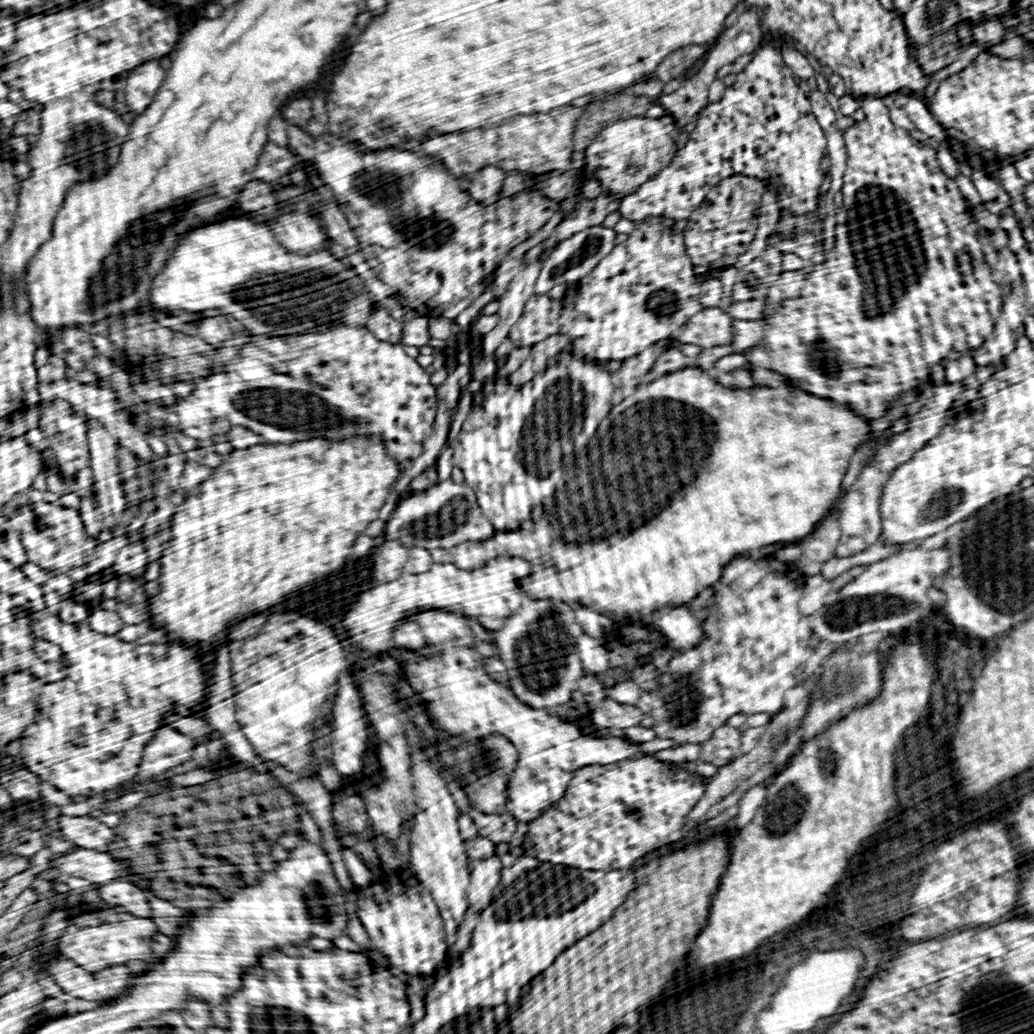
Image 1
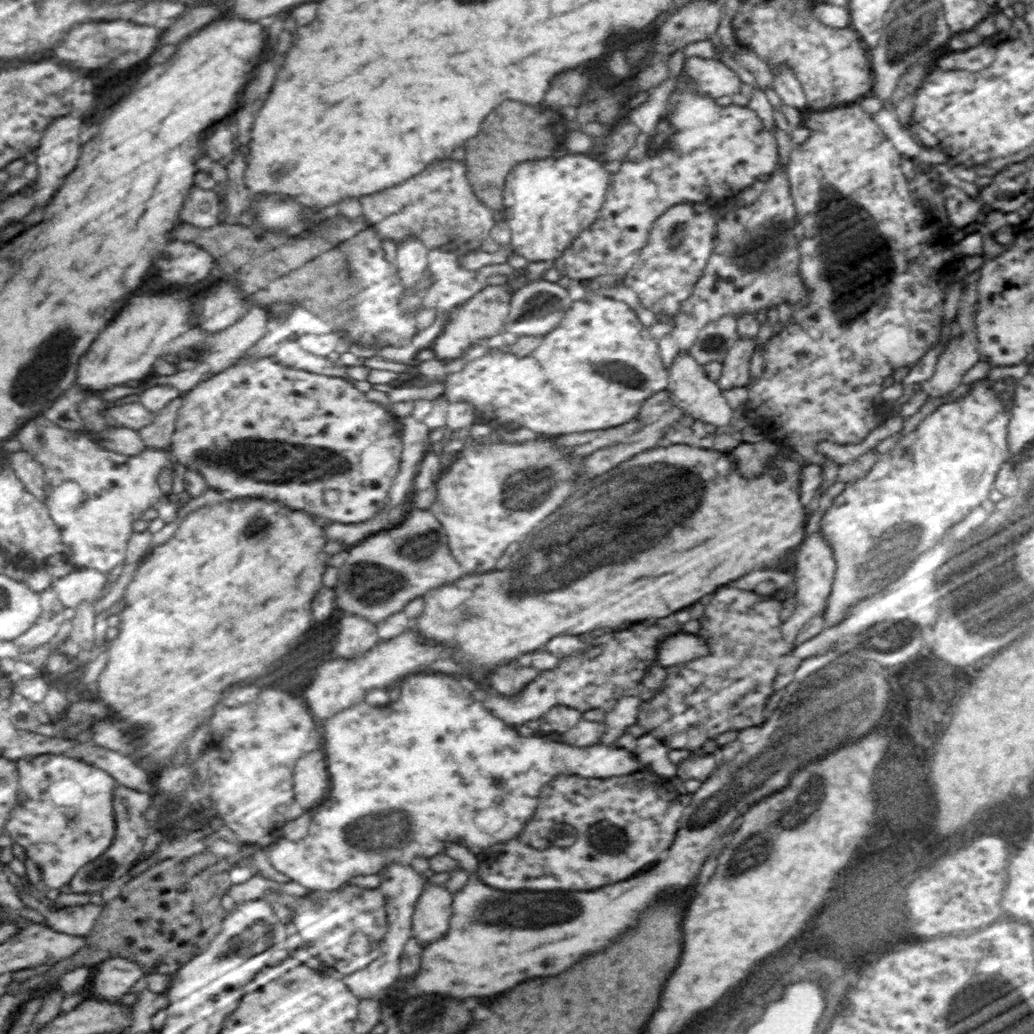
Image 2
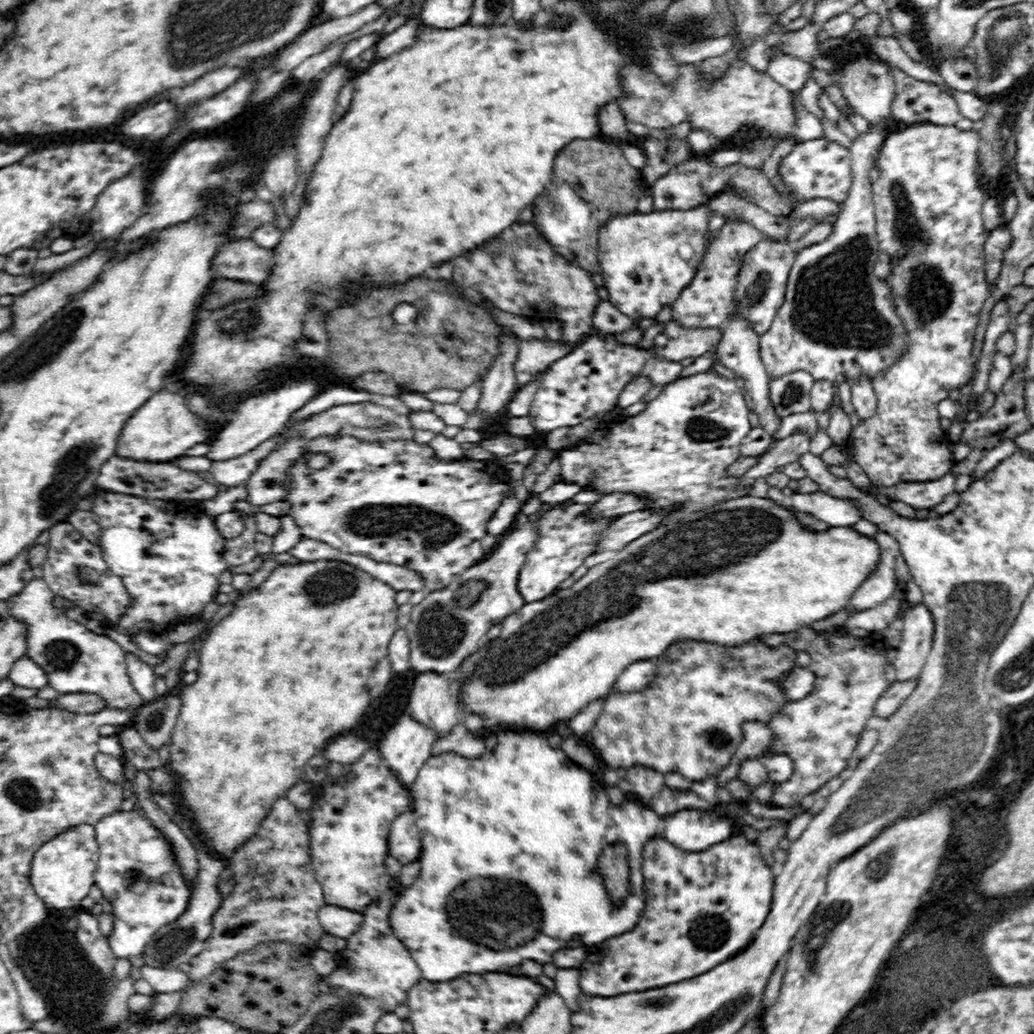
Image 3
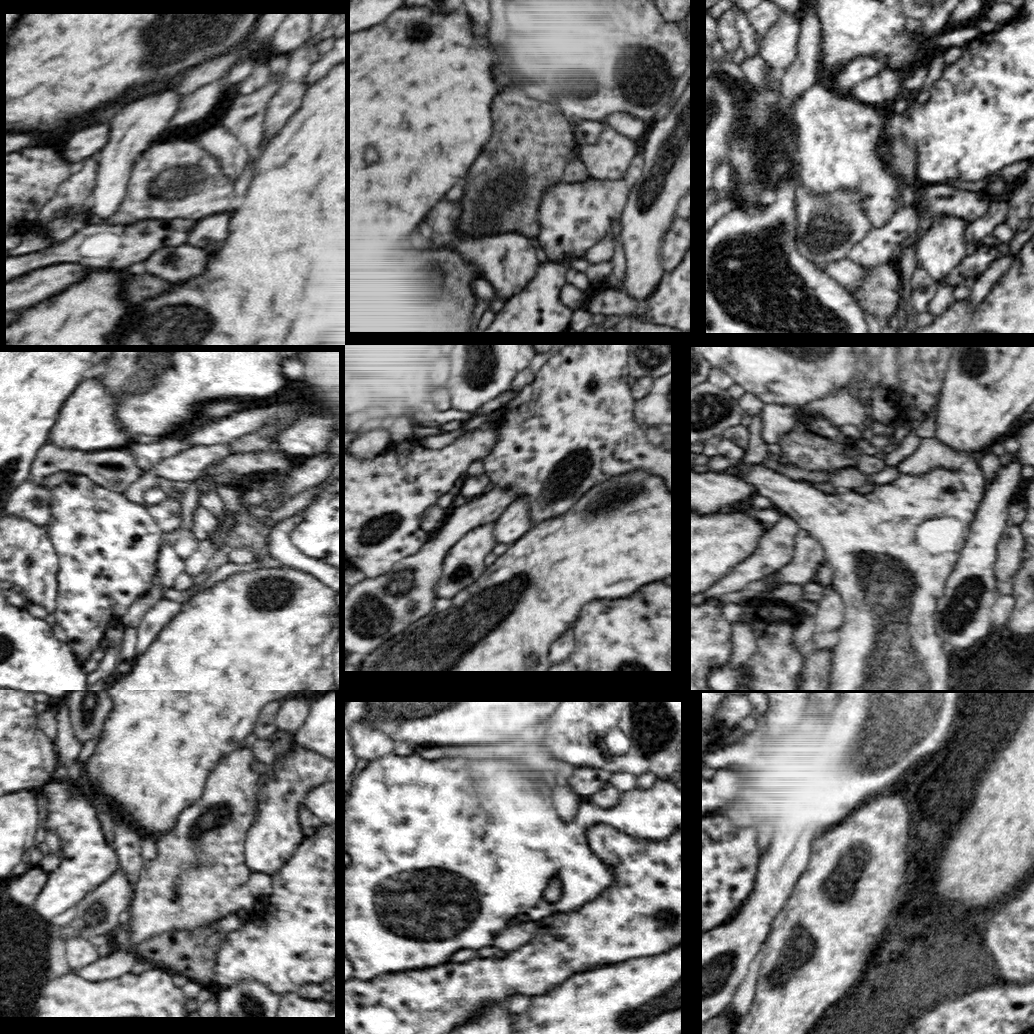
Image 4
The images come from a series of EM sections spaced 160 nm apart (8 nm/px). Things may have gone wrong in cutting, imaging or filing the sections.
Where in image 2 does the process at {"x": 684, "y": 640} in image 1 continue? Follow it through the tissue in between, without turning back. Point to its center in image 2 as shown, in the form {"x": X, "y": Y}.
{"x": 673, "y": 650}

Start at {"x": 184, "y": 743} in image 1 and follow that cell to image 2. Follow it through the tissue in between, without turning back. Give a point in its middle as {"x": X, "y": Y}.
{"x": 130, "y": 807}

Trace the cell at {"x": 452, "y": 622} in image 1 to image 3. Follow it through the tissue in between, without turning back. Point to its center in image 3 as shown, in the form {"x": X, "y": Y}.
{"x": 534, "y": 817}

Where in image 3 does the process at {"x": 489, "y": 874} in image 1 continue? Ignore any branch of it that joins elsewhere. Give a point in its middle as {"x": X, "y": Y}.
{"x": 544, "y": 1032}

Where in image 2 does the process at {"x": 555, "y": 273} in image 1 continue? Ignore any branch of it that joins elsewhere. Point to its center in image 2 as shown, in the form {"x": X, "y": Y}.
{"x": 538, "y": 307}

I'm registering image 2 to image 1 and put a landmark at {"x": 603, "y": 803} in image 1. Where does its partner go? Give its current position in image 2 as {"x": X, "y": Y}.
{"x": 568, "y": 823}

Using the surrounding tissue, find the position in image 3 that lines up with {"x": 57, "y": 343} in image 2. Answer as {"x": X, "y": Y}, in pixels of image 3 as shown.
{"x": 101, "y": 414}

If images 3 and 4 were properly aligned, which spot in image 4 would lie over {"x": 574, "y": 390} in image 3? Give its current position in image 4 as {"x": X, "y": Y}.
{"x": 483, "y": 352}

